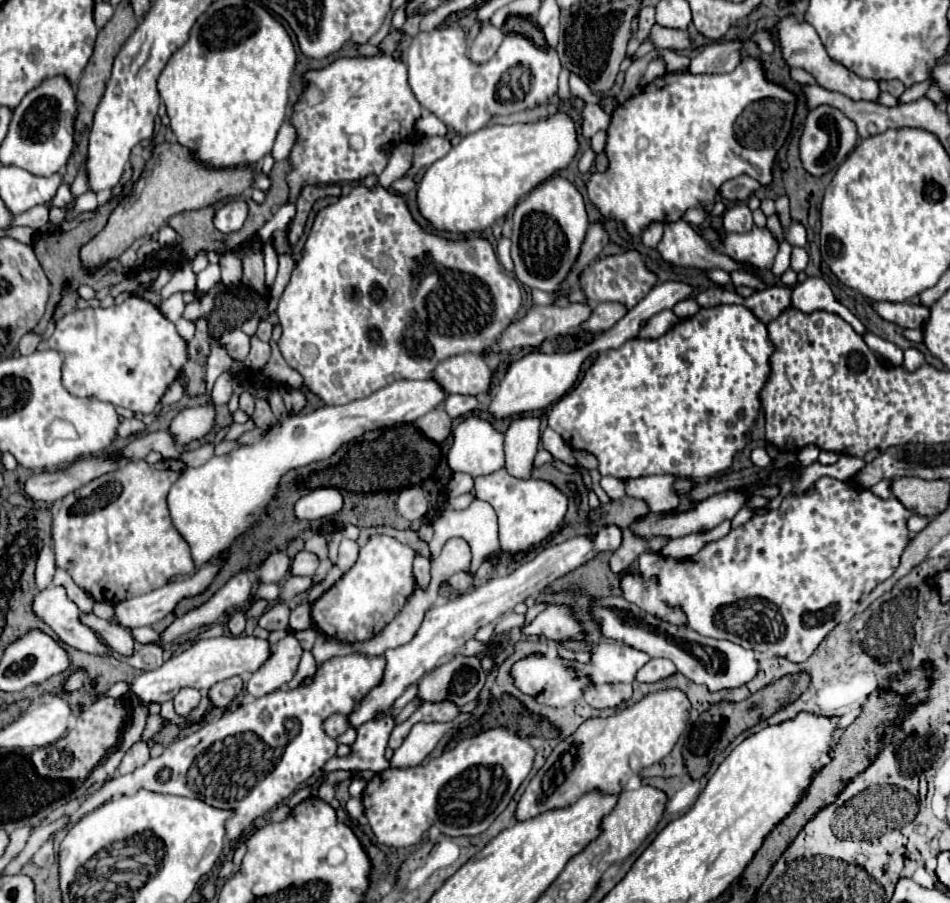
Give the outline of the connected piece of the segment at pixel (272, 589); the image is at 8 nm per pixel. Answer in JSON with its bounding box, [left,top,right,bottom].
[250,583,280,603]

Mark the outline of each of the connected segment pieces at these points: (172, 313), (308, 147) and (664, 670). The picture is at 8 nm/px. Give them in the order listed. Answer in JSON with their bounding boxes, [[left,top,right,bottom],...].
[[161,293,185,321],[287,33,421,201],[637,659,675,683]]

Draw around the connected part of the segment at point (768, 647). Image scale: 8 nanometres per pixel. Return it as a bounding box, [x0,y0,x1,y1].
[639,477,911,663]

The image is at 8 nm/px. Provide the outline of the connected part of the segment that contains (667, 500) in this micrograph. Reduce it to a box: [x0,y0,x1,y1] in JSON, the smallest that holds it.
[625,475,679,511]

